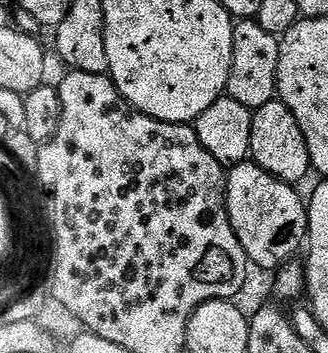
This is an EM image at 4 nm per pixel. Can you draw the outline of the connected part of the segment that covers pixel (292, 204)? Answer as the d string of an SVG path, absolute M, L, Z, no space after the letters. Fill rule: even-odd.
M253 160L241 161L239 165L229 166L226 174L226 210L244 247L246 260L251 266L259 265L262 269L277 271L291 260L298 248L303 248L308 237L308 205L297 193L289 181L281 181L268 171L255 165Z

